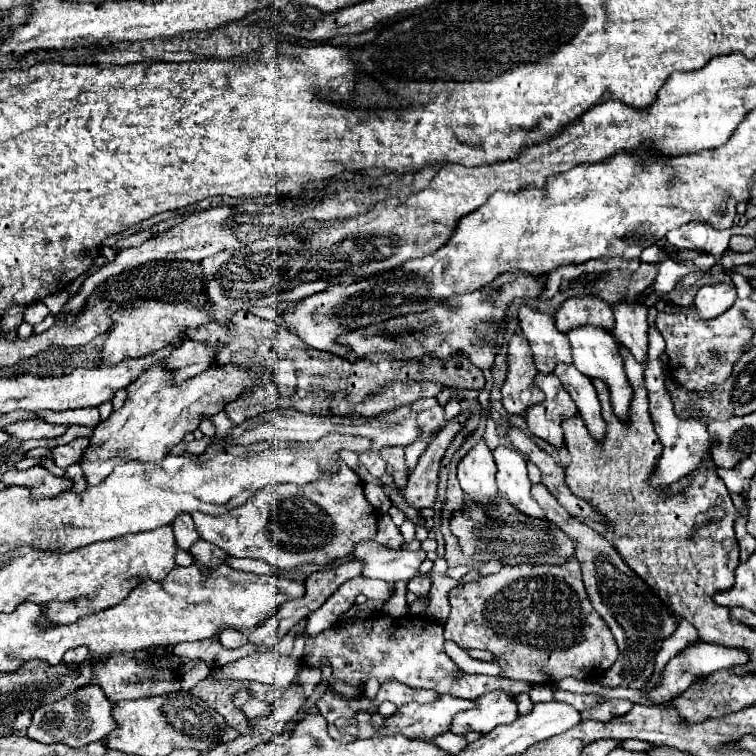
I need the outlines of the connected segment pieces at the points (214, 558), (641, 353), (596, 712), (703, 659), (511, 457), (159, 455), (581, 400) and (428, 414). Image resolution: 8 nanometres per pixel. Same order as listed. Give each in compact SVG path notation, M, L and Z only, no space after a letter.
M201 538L193 544L193 548L189 552L193 554L193 558L199 566L209 568L209 570L223 564L223 560L227 558L227 554L221 552L221 548L217 548L215 544L209 544L207 540L201 540Z
M619 302L615 308L615 340L627 348L637 362L647 360L649 346L649 326L647 326L647 308L641 304L625 304Z
M605 700L601 706L583 710L581 716L583 720L587 718L595 718L595 720L611 720L619 714L625 714L629 710L629 700Z
M699 644L699 646L693 646L693 648L685 648L683 652L679 652L677 656L673 656L667 662L661 684L657 688L643 688L643 692L655 704L665 704L671 698L675 698L677 694L685 692L693 684L693 678L707 676L707 674L713 674L717 670L733 668L737 664L747 664L747 662L749 662L749 656L745 652L741 652L741 650L737 650L737 648L725 648L725 646L717 646L717 644Z
M495 448L493 452L497 464L497 486L499 492L517 508L517 512L525 512L533 518L545 518L541 506L531 496L531 482L527 478L527 464L523 454L509 448Z
M213 364L209 370L181 386L171 382L171 374L163 366L149 368L127 388L123 408L113 410L111 416L94 429L85 460L81 462L87 484L99 484L105 480L121 460L141 460L149 464L161 462L171 446L179 444L187 432L199 428L201 416L215 416L227 402L239 398L251 386L253 374L245 368L235 368L233 364L227 368Z
M559 364L555 368L555 374L561 380L563 388L569 392L569 396L573 398L573 402L577 404L579 416L583 418L589 434L597 438L597 442L601 444L605 436L605 422L601 418L601 406L597 400L595 386L573 364Z
M433 406L417 416L417 426L421 428L421 438L429 438L443 424L445 410L441 406Z

